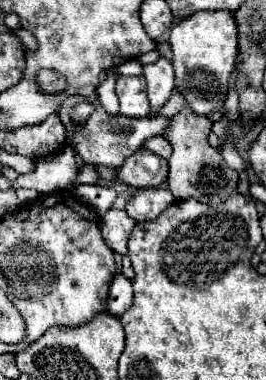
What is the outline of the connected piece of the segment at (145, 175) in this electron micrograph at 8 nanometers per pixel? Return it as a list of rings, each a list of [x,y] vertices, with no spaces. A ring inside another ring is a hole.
[[[139,149],[117,167],[115,183],[125,183],[135,189],[159,187],[167,179],[167,161],[147,149]]]

